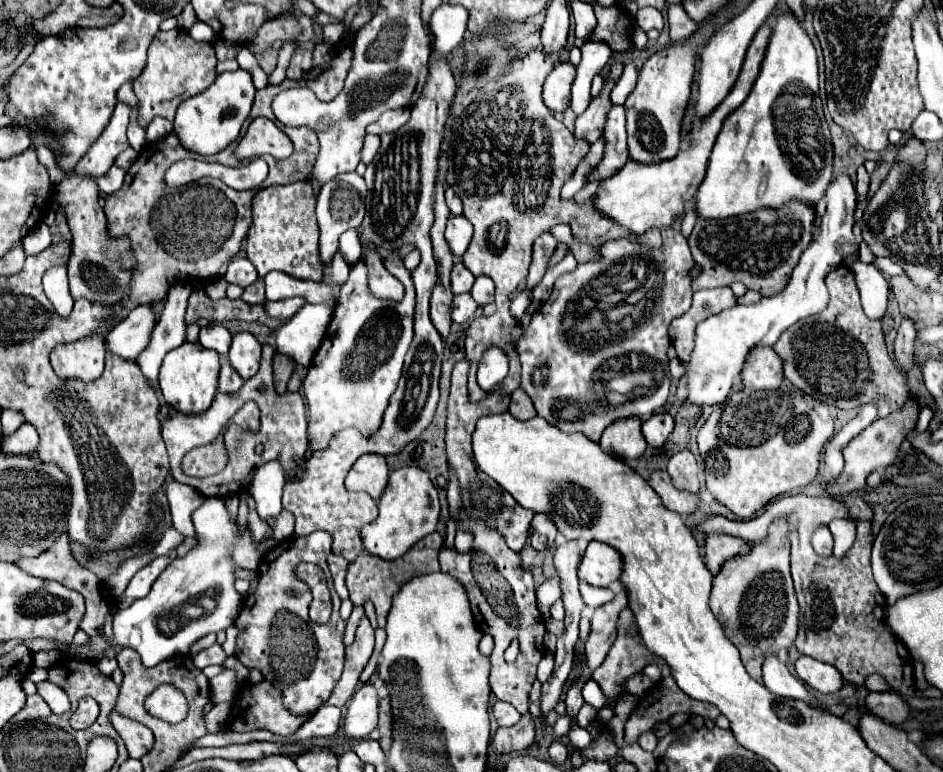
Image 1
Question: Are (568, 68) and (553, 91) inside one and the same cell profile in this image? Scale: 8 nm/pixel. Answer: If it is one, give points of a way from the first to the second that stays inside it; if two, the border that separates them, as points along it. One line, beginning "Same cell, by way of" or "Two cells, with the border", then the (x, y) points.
Same cell, by way of (555, 78)

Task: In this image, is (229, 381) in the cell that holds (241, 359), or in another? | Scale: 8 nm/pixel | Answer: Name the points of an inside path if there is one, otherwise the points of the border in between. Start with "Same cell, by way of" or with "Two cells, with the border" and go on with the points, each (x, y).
Two cells, with the border (228, 354), (229, 362), (231, 363), (233, 370), (236, 370), (237, 374), (240, 374), (240, 377), (243, 380), (245, 380)

